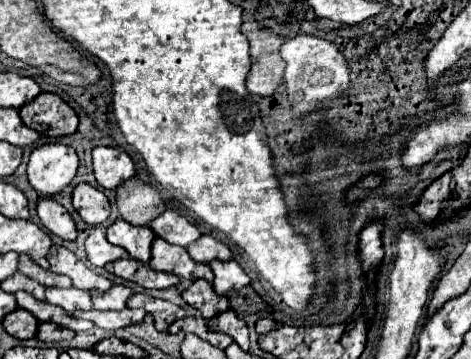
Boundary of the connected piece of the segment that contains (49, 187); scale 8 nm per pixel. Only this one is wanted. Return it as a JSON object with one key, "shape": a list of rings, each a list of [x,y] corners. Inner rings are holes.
{"shape":[[[42,144],[32,150],[28,160],[28,182],[42,194],[62,192],[76,176],[78,156],[72,146]]]}

